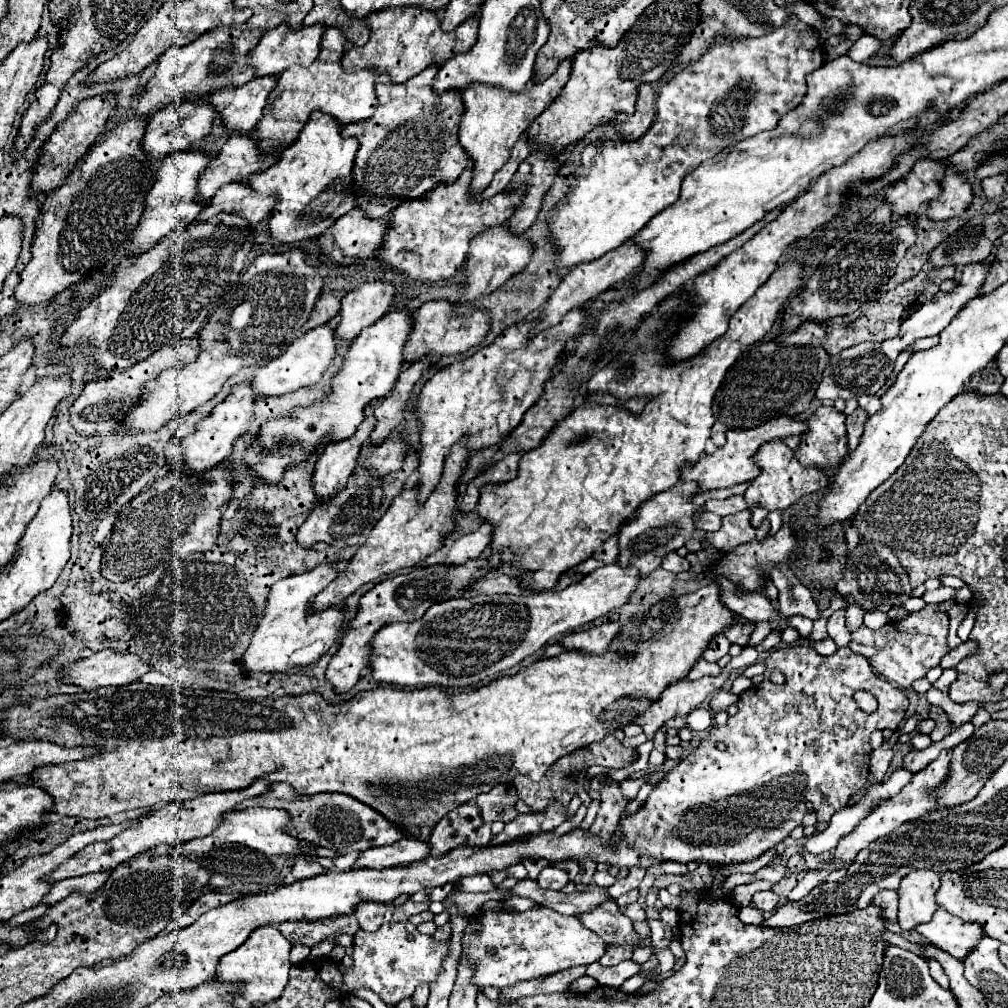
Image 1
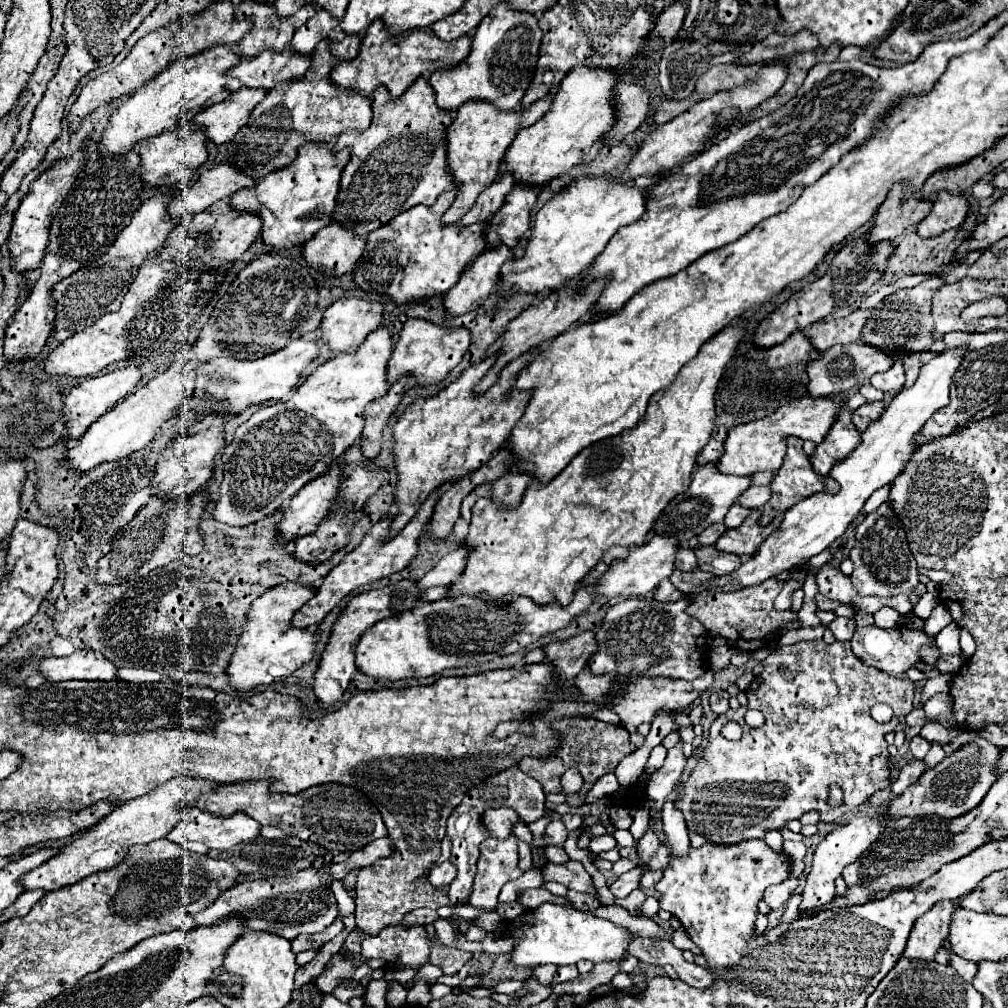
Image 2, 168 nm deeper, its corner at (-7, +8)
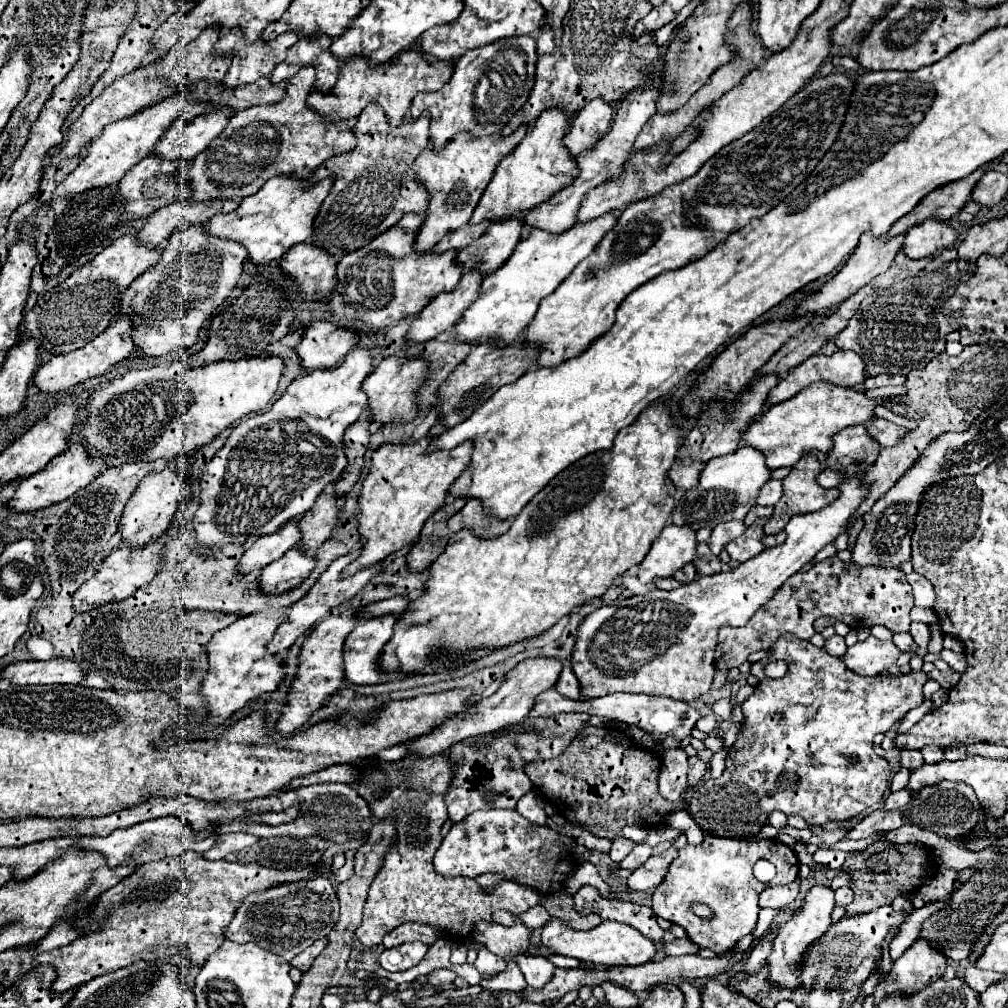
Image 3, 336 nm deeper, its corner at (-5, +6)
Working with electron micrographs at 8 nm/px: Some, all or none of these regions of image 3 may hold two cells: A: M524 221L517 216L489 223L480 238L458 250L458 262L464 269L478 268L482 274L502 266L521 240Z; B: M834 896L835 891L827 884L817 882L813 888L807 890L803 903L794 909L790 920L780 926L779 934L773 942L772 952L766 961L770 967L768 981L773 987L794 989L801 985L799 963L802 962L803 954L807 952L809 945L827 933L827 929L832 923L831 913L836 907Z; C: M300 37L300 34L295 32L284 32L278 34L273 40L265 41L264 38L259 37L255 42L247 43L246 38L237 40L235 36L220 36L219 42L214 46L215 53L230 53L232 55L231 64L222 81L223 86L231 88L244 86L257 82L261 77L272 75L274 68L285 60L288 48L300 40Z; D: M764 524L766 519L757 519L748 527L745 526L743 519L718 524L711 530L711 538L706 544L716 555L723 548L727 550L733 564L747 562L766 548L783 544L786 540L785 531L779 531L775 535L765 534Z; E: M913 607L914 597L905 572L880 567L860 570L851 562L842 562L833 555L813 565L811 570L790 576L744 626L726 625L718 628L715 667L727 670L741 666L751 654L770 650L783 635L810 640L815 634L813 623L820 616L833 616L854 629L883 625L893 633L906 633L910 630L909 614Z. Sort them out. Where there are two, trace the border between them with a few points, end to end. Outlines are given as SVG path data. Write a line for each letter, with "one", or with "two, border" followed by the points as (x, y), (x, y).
A: one
B: one
C: one
D: two, border (746, 527), (740, 535), (732, 539), (724, 548)
E: one

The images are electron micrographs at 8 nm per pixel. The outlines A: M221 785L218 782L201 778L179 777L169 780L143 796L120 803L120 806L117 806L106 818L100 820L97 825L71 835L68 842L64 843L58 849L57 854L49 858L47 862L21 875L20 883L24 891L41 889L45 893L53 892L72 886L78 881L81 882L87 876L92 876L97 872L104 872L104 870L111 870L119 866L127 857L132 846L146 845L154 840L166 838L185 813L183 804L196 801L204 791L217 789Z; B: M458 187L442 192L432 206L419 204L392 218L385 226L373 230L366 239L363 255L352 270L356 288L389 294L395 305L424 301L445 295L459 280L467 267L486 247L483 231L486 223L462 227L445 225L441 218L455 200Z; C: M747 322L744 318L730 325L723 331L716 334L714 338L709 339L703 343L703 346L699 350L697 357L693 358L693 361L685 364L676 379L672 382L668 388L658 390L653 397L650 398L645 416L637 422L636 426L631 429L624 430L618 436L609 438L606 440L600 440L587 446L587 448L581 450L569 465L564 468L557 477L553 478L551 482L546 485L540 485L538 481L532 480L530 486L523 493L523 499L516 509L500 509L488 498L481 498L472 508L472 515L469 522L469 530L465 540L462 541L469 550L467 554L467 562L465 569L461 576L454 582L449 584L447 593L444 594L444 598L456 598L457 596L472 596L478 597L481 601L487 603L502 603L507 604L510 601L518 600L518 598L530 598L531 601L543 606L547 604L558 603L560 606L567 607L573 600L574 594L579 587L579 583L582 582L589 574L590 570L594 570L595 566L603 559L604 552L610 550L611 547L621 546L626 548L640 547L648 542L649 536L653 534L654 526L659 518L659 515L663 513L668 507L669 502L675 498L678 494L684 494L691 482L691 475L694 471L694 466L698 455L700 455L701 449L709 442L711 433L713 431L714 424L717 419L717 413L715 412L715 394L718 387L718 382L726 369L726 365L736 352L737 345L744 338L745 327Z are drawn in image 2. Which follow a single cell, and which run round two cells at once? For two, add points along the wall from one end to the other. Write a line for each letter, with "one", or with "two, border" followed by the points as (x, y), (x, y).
A: one
B: one
C: one

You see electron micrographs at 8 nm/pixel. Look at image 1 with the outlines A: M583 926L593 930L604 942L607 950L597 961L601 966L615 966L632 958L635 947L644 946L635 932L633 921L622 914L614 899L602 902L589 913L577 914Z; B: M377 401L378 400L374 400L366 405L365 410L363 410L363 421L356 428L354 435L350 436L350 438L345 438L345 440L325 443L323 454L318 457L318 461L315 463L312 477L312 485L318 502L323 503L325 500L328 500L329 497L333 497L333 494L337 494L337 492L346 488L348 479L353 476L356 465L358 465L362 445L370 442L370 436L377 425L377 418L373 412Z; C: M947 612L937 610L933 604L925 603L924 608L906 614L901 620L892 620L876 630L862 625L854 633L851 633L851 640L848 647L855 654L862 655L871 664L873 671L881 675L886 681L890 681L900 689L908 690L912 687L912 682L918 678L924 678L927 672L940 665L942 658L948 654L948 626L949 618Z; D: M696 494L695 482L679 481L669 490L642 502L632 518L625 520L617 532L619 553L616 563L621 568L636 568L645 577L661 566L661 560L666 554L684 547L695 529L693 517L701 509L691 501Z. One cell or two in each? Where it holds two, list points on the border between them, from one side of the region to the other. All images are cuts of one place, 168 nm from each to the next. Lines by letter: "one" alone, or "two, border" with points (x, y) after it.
A: two, border (607, 945), (626, 943), (634, 947)
B: one
C: one
D: one

